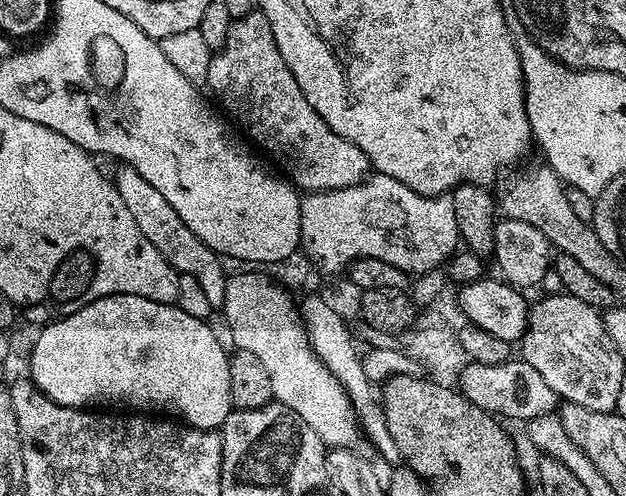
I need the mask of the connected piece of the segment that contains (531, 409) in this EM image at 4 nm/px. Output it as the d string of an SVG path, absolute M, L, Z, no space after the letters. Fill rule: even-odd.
M509 360L502 364L469 362L460 373L458 389L465 398L478 404L478 408L488 414L504 420L519 420L525 424L532 418L553 413L558 406L554 388L550 388L539 372L523 360Z

